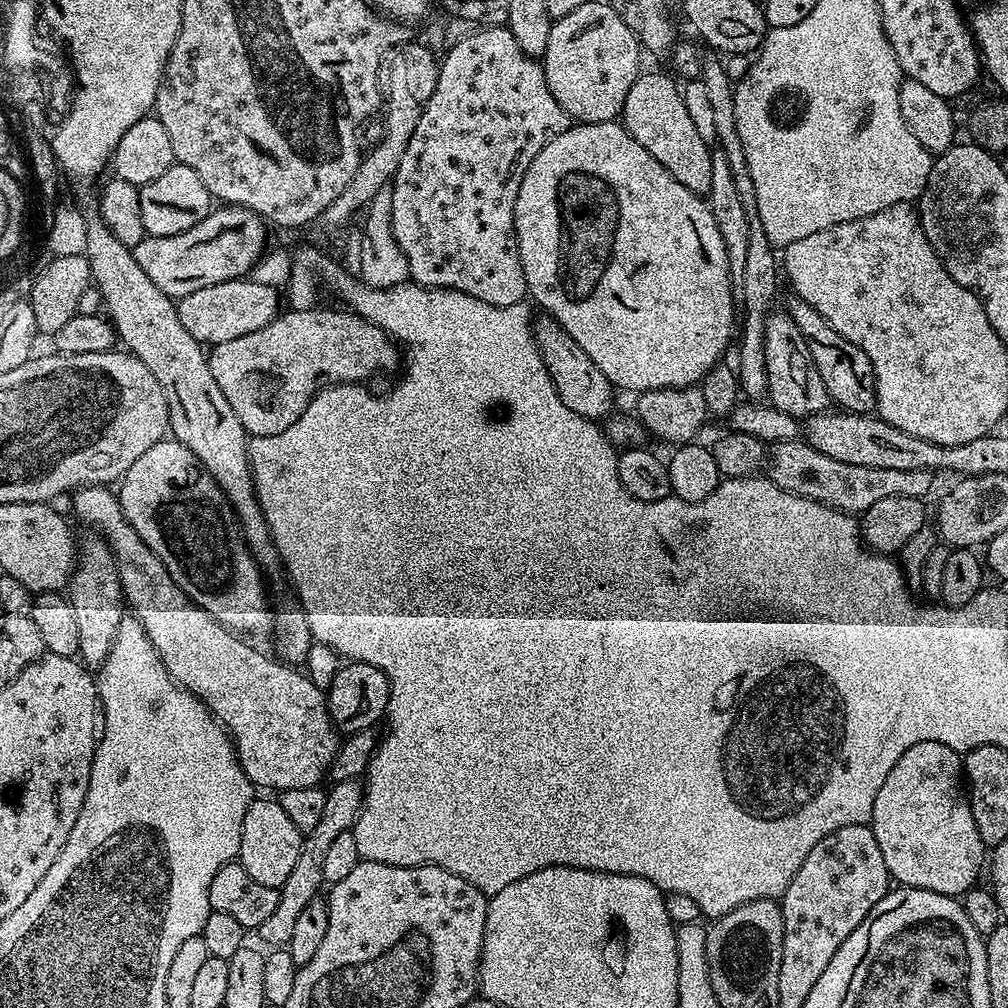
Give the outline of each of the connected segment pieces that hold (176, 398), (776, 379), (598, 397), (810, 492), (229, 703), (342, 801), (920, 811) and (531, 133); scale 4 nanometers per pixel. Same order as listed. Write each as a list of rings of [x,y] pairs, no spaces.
[[[92,218],[88,229],[83,229],[82,252],[88,257],[92,284],[102,294],[107,319],[115,328],[119,343],[137,356],[154,378],[158,378],[158,386],[162,386],[162,394],[166,394],[171,439],[182,442],[182,446],[202,462],[210,478],[218,482],[236,515],[240,535],[261,569],[277,567],[276,547],[272,545],[272,535],[252,484],[252,467],[248,465],[250,437],[242,422],[238,422],[234,406],[226,402],[226,394],[218,390],[214,374],[210,374],[205,345],[199,344],[187,332],[186,326],[178,322],[173,297],[158,290],[158,286],[142,274],[138,262],[132,257],[132,250],[118,242],[118,238],[114,238],[98,218]]]
[[[776,310],[769,316],[764,335],[764,353],[768,375],[766,396],[775,408],[797,418],[817,416],[820,412],[829,411],[826,382],[822,382],[822,374],[818,374],[818,366],[814,366],[814,358],[808,353],[806,342],[787,311]]]
[[[547,314],[535,317],[532,337],[536,339],[538,354],[542,354],[542,362],[550,374],[550,382],[554,382],[554,390],[558,398],[562,398],[562,403],[569,410],[574,410],[574,414],[582,414],[582,418],[603,421],[613,411],[614,389],[606,374],[602,374],[602,370],[598,370],[598,366],[590,362],[586,350],[582,350],[582,346],[578,346],[578,342],[574,342],[574,338],[570,338],[570,334],[562,330],[559,322]]]
[[[803,438],[771,445],[770,464],[771,460],[770,478],[779,488],[795,496],[801,496],[849,514],[863,514],[867,508],[874,506],[874,502],[879,502],[882,498],[927,497],[926,494],[931,490],[932,480],[934,480],[933,473],[922,470],[878,470],[878,466],[850,466],[850,462],[838,462],[838,458],[826,458],[826,454],[814,450],[814,446],[810,446]]]
[[[99,484],[81,486],[71,493],[70,499],[72,499],[72,508],[76,511],[77,518],[85,520],[85,522],[92,527],[89,529],[91,529],[93,533],[99,534],[103,539],[108,541],[108,548],[112,552],[112,563],[115,564],[116,573],[120,579],[120,589],[124,591],[125,605],[130,609],[134,619],[146,630],[146,634],[154,646],[156,655],[159,656],[160,661],[166,666],[170,678],[175,684],[180,685],[181,688],[185,688],[187,692],[193,692],[203,704],[208,705],[208,709],[211,710],[212,715],[220,721],[224,731],[231,736],[232,745],[236,747],[236,757],[248,781],[257,789],[273,788],[273,793],[276,794],[285,792],[286,790],[299,790],[302,786],[319,785],[321,783],[320,779],[323,781],[325,777],[327,777],[328,767],[338,747],[338,729],[336,725],[333,724],[332,716],[328,712],[328,697],[325,689],[321,687],[321,685],[315,684],[299,667],[283,663],[277,659],[275,655],[269,654],[269,656],[267,656],[266,653],[259,652],[259,650],[252,645],[255,643],[249,642],[247,639],[241,638],[237,633],[222,627],[209,612],[197,606],[170,578],[166,566],[162,566],[162,562],[154,554],[154,550],[150,550],[150,546],[146,546],[146,542],[142,542],[142,538],[138,538],[138,530],[134,530],[134,526],[130,526],[130,522],[126,518],[126,514],[120,505],[120,497],[111,487],[101,486]]]
[[[359,779],[347,780],[346,782],[335,782],[326,791],[326,807],[322,813],[322,819],[304,836],[304,845],[300,848],[298,862],[294,862],[294,870],[290,870],[290,875],[286,877],[286,882],[280,890],[278,906],[274,909],[274,914],[262,922],[258,930],[258,936],[261,936],[268,946],[287,946],[290,942],[290,934],[294,930],[296,920],[300,911],[314,899],[321,895],[326,881],[322,874],[322,861],[326,859],[326,850],[338,834],[351,832],[356,824],[356,819],[360,813],[360,807],[364,804],[365,785]]]
[[[918,742],[918,746],[910,746],[910,750],[906,750],[906,754],[902,754],[902,758],[898,758],[898,762],[894,762],[894,770],[890,770],[890,774],[886,774],[886,782],[882,782],[882,787],[878,790],[878,798],[874,798],[870,827],[878,842],[878,850],[882,850],[882,858],[886,862],[888,875],[897,885],[930,890],[953,898],[963,897],[968,889],[977,887],[979,880],[976,879],[980,876],[980,867],[983,864],[985,867],[986,864],[986,846],[982,842],[982,838],[978,838],[978,826],[974,822],[972,802],[968,799],[965,785],[962,783],[961,753],[950,750],[950,746],[942,746],[942,742]]]
[[[482,26],[477,27],[470,35],[462,38],[456,44],[451,45],[447,50],[448,53],[442,56],[439,61],[437,70],[437,85],[434,86],[434,92],[430,94],[430,98],[425,101],[419,109],[414,132],[410,134],[410,140],[406,142],[406,150],[402,153],[402,162],[398,162],[398,170],[392,175],[390,181],[393,190],[393,214],[392,214],[392,232],[396,244],[401,248],[402,254],[405,255],[406,262],[409,264],[409,277],[415,283],[421,284],[423,288],[453,288],[462,294],[470,294],[470,298],[478,298],[478,302],[490,302],[490,306],[514,306],[515,304],[525,303],[528,296],[528,287],[526,286],[526,274],[522,270],[522,258],[518,250],[518,242],[516,241],[516,227],[514,226],[514,202],[518,198],[518,186],[522,186],[522,178],[526,174],[526,170],[530,166],[530,162],[534,162],[534,158],[538,158],[538,150],[542,150],[542,146],[548,143],[549,139],[558,134],[562,134],[570,126],[570,118],[566,114],[566,110],[562,110],[562,106],[558,106],[558,102],[554,102],[554,94],[550,94],[550,86],[546,86],[546,78],[544,77],[544,69],[539,59],[527,56],[518,46],[518,42],[514,42],[514,34],[510,34],[510,30],[506,26]]]

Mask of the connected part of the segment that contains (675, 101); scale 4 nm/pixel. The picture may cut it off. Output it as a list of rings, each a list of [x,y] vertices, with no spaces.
[[[645,71],[636,79],[634,86],[630,86],[630,94],[626,94],[622,123],[625,130],[636,139],[638,146],[646,149],[657,162],[662,162],[665,170],[682,182],[686,190],[695,196],[707,197],[713,149],[702,142],[698,135],[698,129],[686,111],[686,102],[682,102],[681,85],[671,75],[668,76]]]

